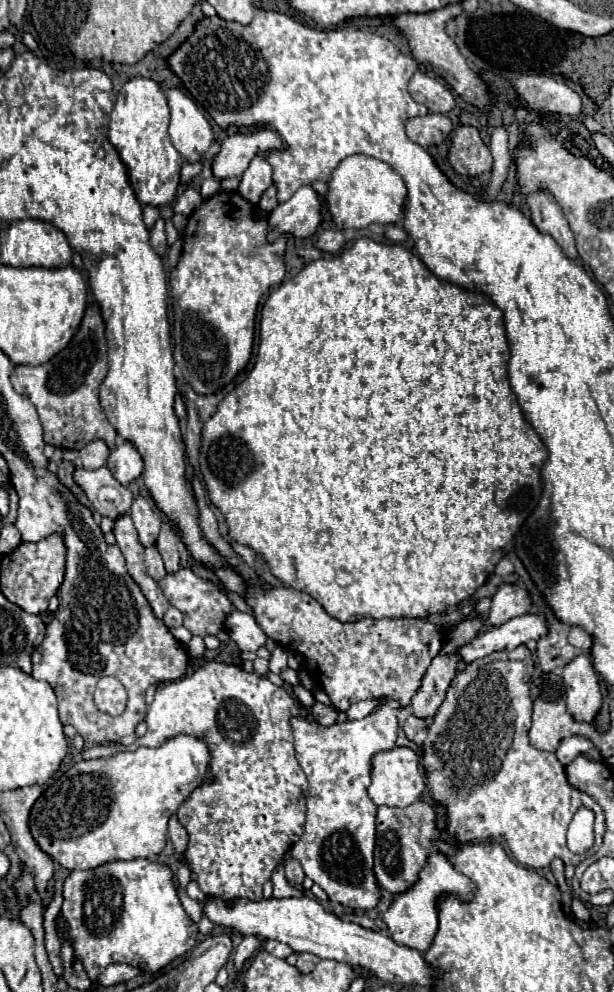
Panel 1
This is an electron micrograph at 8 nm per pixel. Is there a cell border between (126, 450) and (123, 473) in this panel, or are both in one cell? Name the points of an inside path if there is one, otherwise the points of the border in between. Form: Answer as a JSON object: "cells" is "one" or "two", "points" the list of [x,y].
{"cells":"one","points":[[121,465]]}

